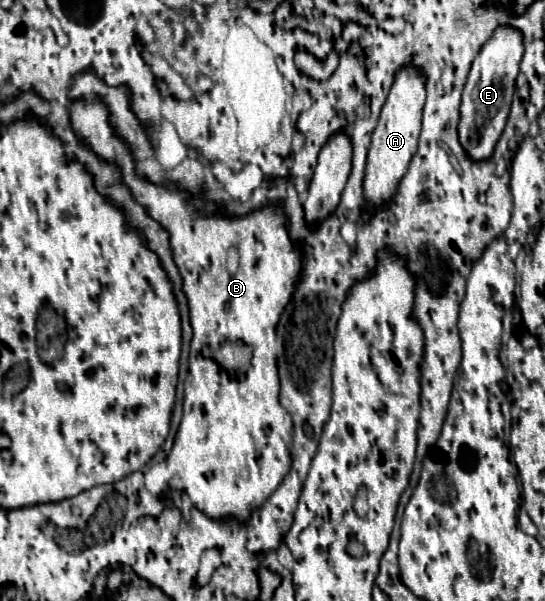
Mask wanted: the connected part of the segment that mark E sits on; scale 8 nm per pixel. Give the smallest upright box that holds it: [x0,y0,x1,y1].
[460,25,524,159]

